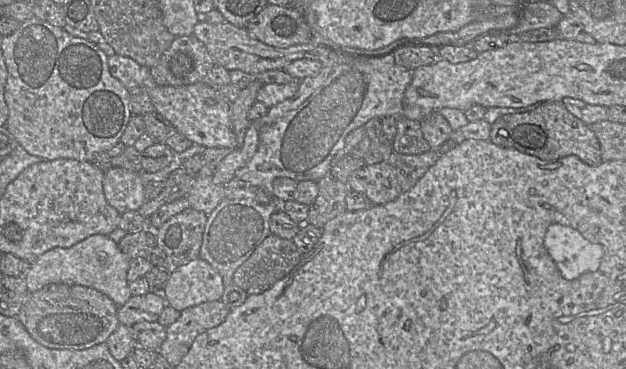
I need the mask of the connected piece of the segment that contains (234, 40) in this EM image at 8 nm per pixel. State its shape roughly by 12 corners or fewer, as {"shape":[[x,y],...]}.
{"shape":[[228,21],[193,35],[215,64],[253,76],[303,58],[333,67],[353,59],[311,42],[285,48]]}

